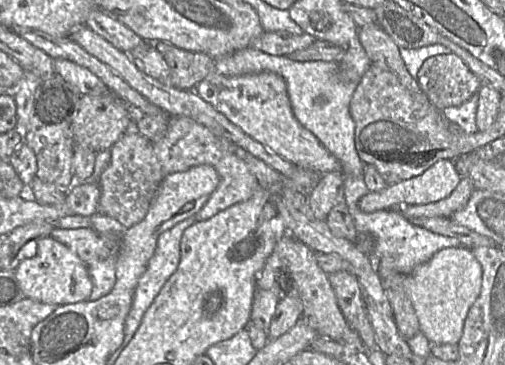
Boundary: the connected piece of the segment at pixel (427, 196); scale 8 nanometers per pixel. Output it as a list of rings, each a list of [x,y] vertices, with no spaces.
[[[441,159],[422,174],[396,184],[389,184],[380,192],[369,192],[358,201],[359,209],[370,213],[382,209],[397,209],[407,204],[428,204],[449,196],[457,187],[462,177],[457,172],[454,161]]]

